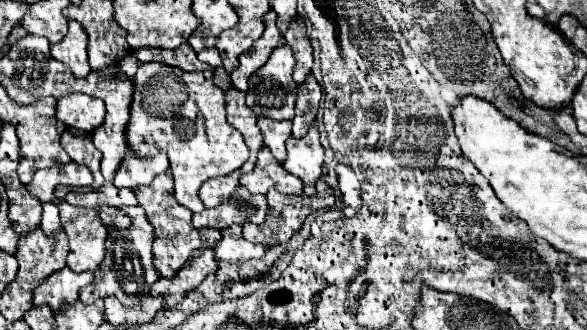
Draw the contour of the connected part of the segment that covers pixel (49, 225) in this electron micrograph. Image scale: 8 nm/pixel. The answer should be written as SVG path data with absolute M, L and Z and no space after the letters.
M43 204L43 220L41 220L41 230L51 234L51 232L61 232L63 226L59 222L59 210L55 204Z

